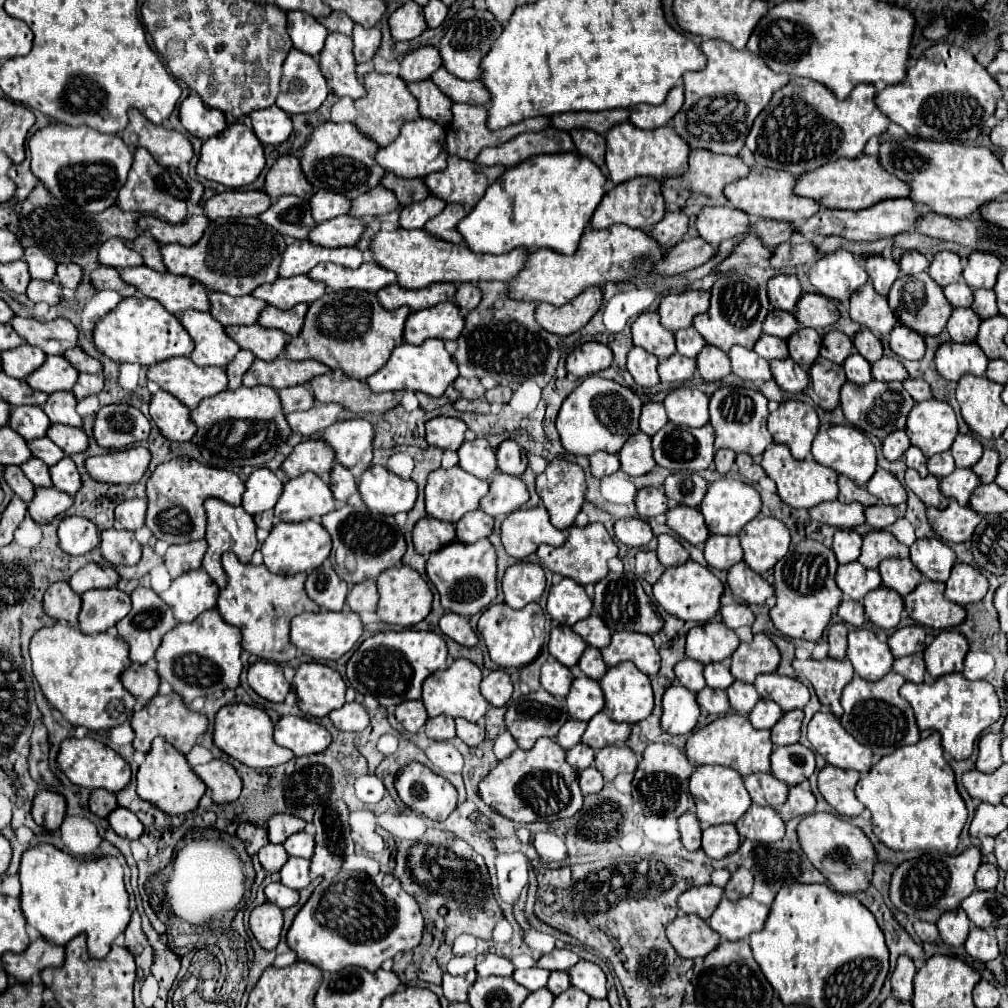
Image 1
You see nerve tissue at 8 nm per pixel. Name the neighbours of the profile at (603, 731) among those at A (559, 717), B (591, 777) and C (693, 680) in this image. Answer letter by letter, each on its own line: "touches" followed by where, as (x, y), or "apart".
A: apart
B: apart
C: apart

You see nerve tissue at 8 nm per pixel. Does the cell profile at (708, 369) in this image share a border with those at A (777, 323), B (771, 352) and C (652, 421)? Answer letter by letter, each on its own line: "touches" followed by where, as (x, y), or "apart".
A: apart
B: apart
C: apart

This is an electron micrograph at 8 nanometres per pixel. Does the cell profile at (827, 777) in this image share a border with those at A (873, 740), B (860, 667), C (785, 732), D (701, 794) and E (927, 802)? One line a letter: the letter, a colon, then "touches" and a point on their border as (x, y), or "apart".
A: apart
B: apart
C: apart
D: apart
E: touches (856, 795)

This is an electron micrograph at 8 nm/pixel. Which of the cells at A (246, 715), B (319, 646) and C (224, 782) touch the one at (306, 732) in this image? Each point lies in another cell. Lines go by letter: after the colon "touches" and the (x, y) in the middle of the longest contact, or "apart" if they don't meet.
A: touches (279, 744)
B: apart
C: apart

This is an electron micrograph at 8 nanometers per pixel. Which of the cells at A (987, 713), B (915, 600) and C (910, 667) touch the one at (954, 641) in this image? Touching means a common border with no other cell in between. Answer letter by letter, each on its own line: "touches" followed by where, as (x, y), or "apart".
A: touches (946, 674)
B: touches (949, 628)
C: touches (925, 664)

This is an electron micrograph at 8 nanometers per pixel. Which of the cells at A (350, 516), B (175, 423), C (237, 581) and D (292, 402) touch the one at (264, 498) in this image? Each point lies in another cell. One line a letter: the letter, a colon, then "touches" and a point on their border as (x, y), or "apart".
A: apart
B: apart
C: apart
D: apart

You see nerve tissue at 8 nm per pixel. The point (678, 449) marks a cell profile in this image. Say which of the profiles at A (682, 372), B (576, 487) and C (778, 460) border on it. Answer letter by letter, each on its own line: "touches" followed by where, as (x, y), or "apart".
A: apart
B: apart
C: apart

